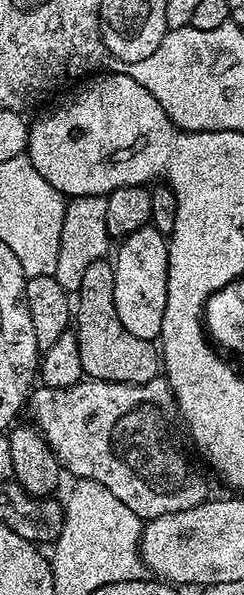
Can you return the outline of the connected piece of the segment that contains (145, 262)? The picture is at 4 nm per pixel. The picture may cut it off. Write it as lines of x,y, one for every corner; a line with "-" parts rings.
146,226
135,230
135,234
125,237
115,248
117,260
112,261
115,274
115,310
119,314
119,322
135,334
135,338
156,341
163,326
163,310
167,310
167,274
169,273
169,242
159,229

